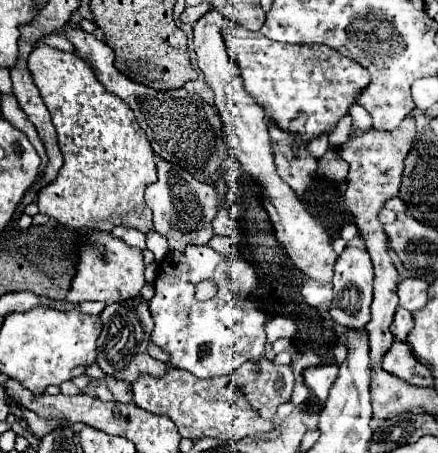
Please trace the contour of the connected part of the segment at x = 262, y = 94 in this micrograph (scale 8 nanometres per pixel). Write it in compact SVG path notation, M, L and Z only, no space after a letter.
M229 26L221 34L231 62L241 72L245 92L255 98L277 128L305 142L329 134L371 80L363 66L325 44L273 42L261 32L249 32L241 26Z

